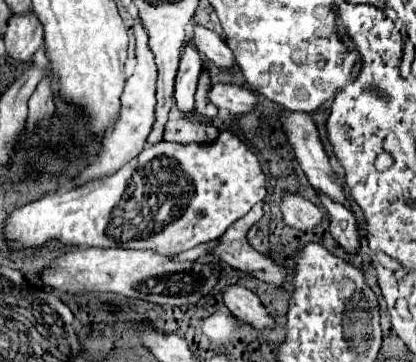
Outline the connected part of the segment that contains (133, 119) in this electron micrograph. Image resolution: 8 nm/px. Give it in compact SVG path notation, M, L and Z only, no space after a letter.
M135 16L135 26L133 26L133 34L135 34L135 56L137 56L137 66L135 72L127 78L125 90L121 94L121 116L119 122L115 124L115 128L111 132L105 134L99 154L93 158L93 162L79 174L75 186L83 186L91 180L97 178L105 178L111 176L113 172L117 172L121 166L125 166L129 160L133 160L145 146L145 140L151 132L151 126L155 122L155 80L157 80L157 66L153 60L153 52L149 50L149 36L141 24L141 18Z

